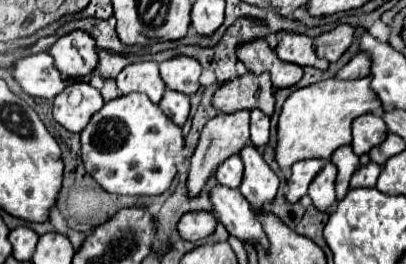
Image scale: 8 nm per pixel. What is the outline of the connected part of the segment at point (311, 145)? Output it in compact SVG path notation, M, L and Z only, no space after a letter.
M370 77L356 81L326 79L302 89L296 89L284 103L280 121L278 121L278 147L276 161L282 169L290 169L296 161L302 159L328 159L334 149L350 145L352 141L352 121L354 117L374 113L382 101L370 87Z

